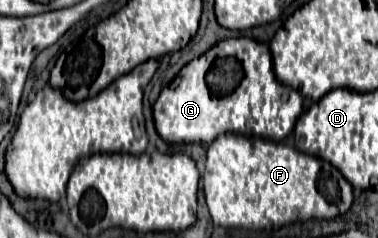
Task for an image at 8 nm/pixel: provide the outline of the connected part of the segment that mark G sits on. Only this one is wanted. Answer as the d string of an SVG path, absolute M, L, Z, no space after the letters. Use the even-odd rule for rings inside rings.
M227 38L209 48L199 58L191 60L181 72L167 84L153 106L155 128L165 142L201 142L211 144L217 136L235 132L243 136L261 136L275 142L287 138L293 130L303 108L303 98L297 90L279 84L273 74L273 58L267 44L251 38ZM219 58L235 58L241 64L241 82L233 86L229 94L209 98L209 84L205 80L209 68Z

